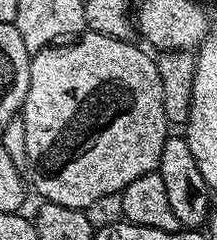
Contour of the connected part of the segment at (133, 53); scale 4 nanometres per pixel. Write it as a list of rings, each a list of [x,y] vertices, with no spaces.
[[[90,31],[84,32],[74,43],[40,49],[32,56],[29,91],[25,95],[21,120],[25,127],[25,173],[30,188],[34,192],[36,189],[43,201],[82,210],[101,196],[122,193],[133,179],[156,172],[161,147],[165,147],[169,136],[156,58],[131,41],[109,39]]]

